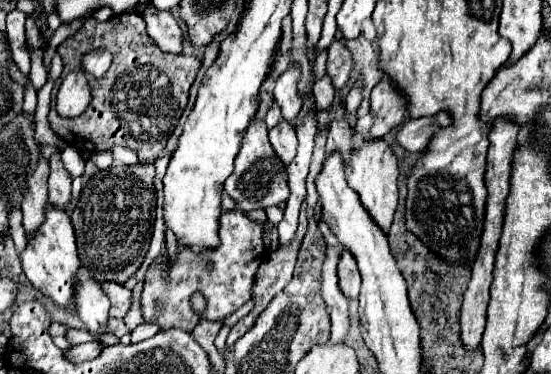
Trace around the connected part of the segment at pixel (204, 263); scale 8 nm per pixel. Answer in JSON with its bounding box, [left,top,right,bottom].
[141,210,267,332]

